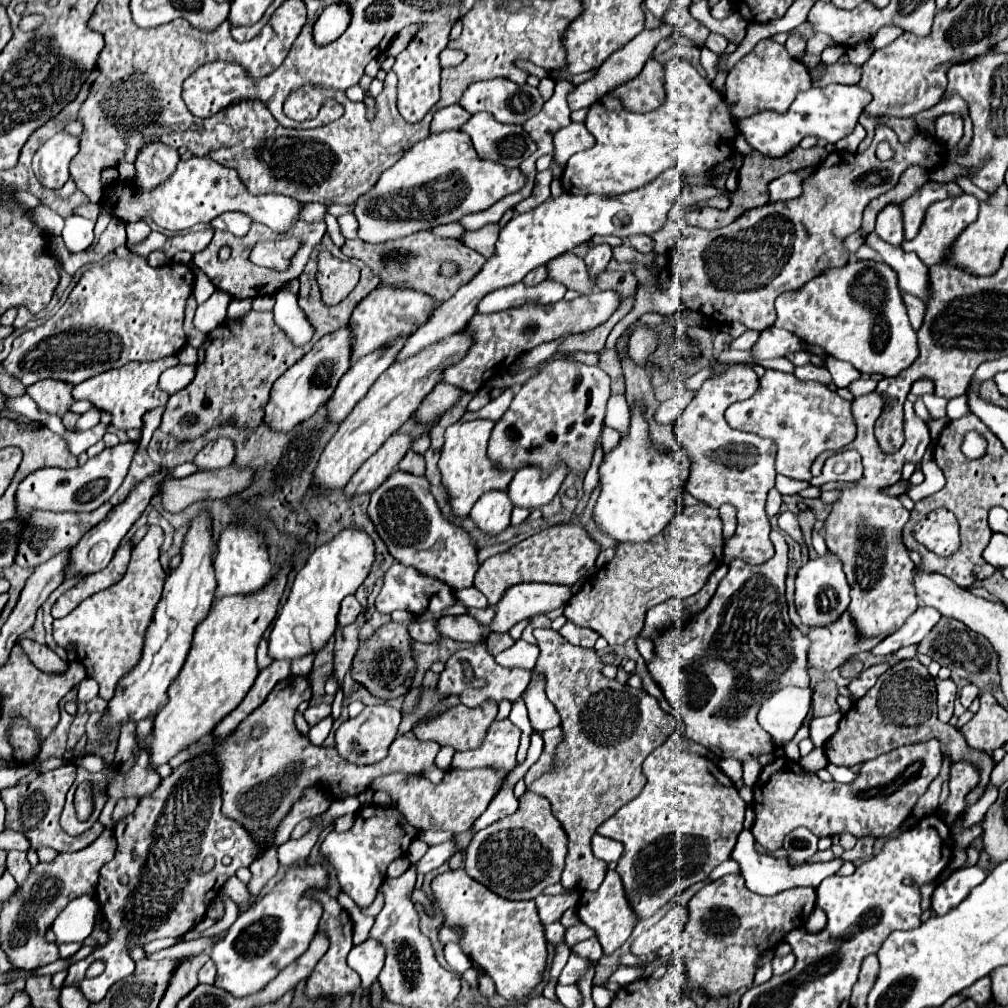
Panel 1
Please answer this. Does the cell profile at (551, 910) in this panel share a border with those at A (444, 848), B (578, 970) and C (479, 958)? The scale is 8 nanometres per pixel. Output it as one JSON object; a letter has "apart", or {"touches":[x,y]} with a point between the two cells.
{"A":"apart","B":"apart","C":{"touches":[536,912]}}

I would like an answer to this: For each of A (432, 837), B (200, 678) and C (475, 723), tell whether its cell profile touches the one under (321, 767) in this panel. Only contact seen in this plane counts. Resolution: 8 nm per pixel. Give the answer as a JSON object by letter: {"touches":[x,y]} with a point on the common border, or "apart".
{"A":"apart","B":{"touches":[188,746]},"C":{"touches":[425,741]}}

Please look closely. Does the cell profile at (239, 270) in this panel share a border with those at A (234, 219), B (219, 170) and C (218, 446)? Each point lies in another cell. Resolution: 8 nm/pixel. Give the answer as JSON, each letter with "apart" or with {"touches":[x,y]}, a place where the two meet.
{"A":{"touches":[234,234]},"B":{"touches":[275,231]},"C":"apart"}

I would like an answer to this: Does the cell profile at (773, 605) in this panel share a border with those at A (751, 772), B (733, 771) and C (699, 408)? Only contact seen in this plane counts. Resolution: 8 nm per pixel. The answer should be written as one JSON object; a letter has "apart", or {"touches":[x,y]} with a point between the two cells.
{"A":{"touches":[748,758]},"B":{"touches":[730,757]},"C":{"touches":[759,563]}}

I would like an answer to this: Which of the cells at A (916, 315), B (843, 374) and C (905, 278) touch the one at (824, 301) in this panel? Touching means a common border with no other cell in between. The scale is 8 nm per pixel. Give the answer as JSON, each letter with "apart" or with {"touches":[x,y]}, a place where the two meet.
{"A":{"touches":[907,313]},"B":{"touches":[845,361]},"C":{"touches":[895,274]}}

